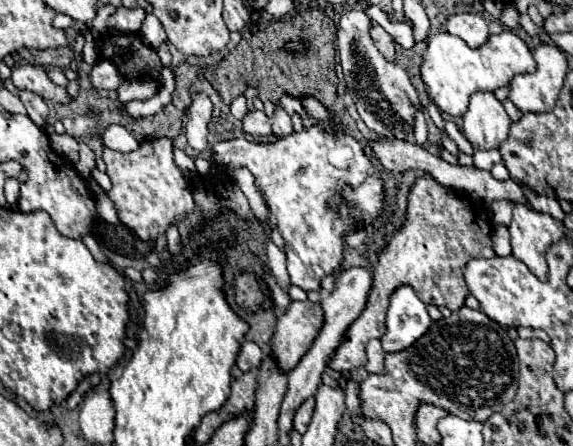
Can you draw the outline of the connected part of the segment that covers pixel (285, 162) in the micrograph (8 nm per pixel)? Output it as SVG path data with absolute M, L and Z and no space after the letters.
M309 128L297 134L289 134L275 144L255 144L245 138L235 138L227 142L219 142L213 146L211 158L211 174L223 174L225 166L245 166L255 174L257 188L265 192L265 204L269 206L271 214L277 216L277 224L283 232L285 246L287 246L287 270L291 276L291 284L299 286L301 290L319 290L319 282L323 276L333 274L341 268L343 260L343 236L359 224L375 222L381 210L381 174L369 162L367 152L363 146L339 132L337 136L325 134L317 128Z

